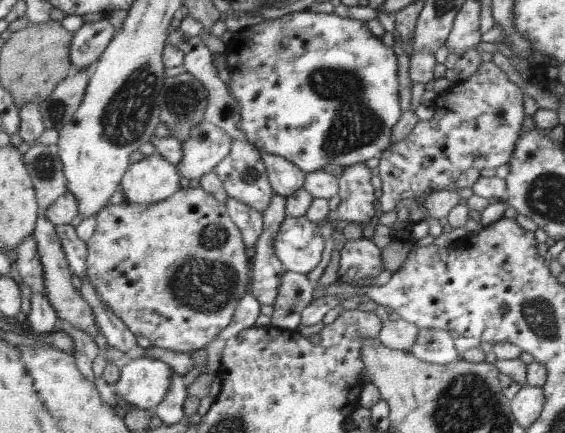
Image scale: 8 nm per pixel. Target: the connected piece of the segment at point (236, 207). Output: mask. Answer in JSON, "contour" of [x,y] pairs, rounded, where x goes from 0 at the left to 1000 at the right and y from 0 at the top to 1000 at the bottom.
{"contour":[[[402,455],[404,497],[427,533],[430,561],[444,582],[465,527],[464,487],[412,457]]]}

